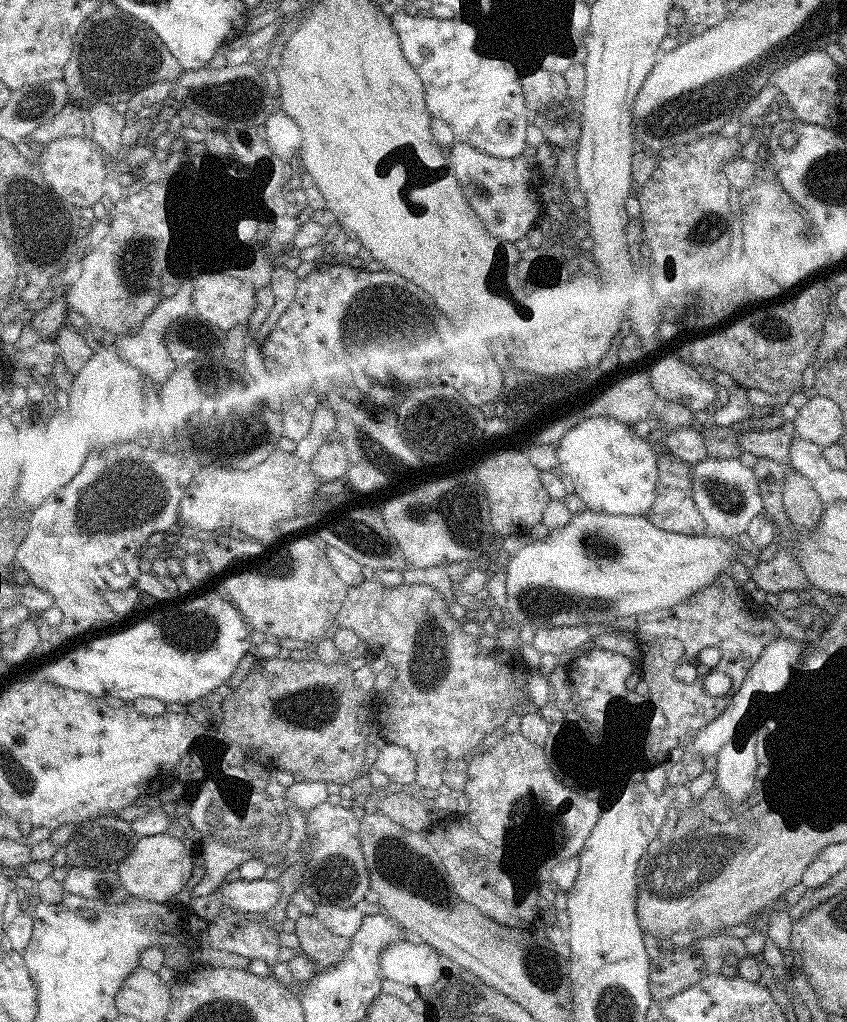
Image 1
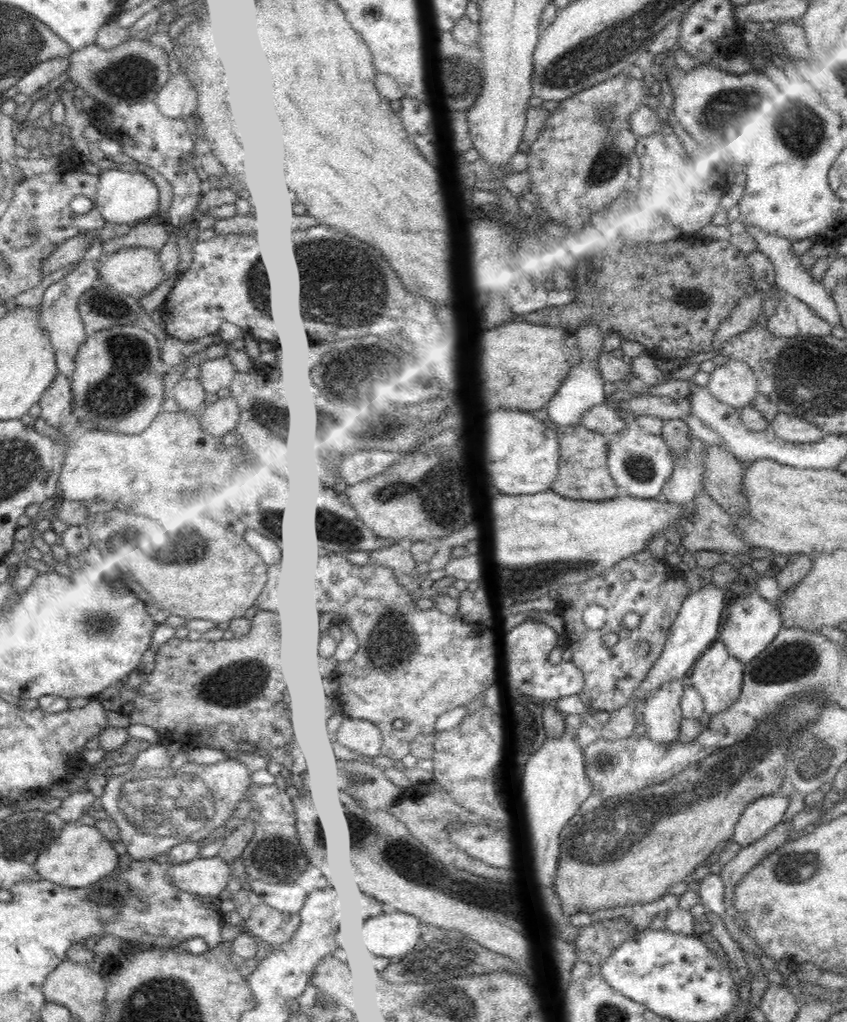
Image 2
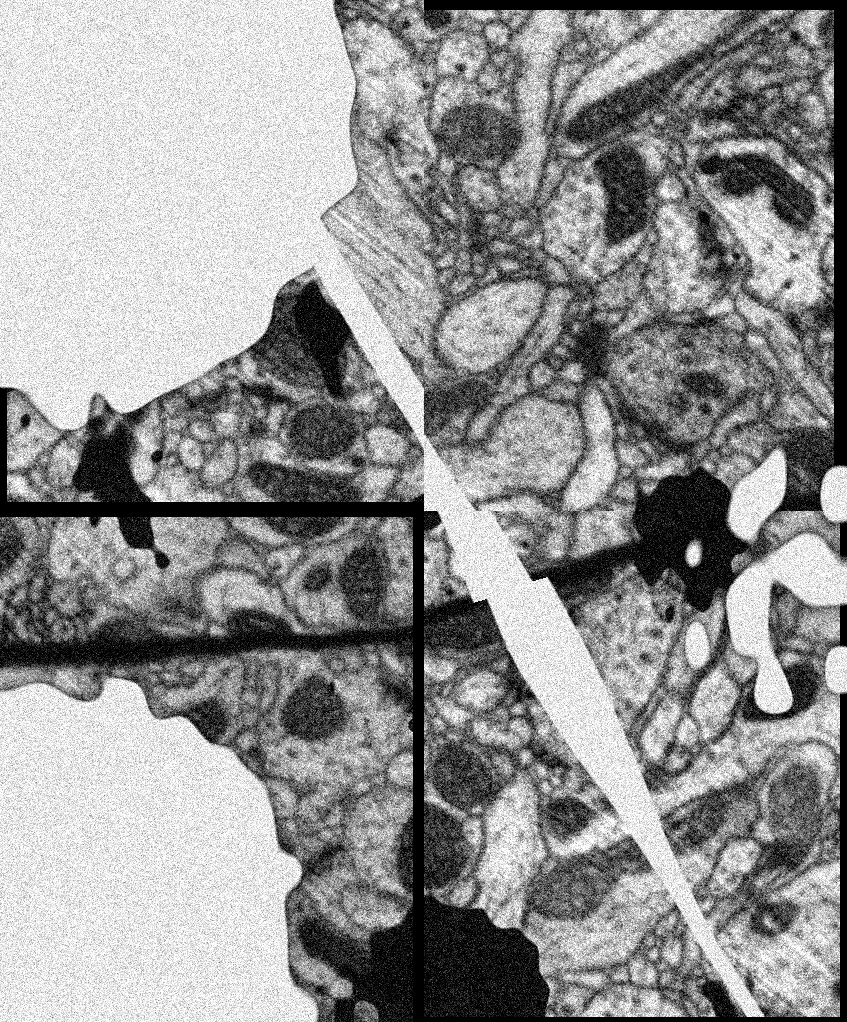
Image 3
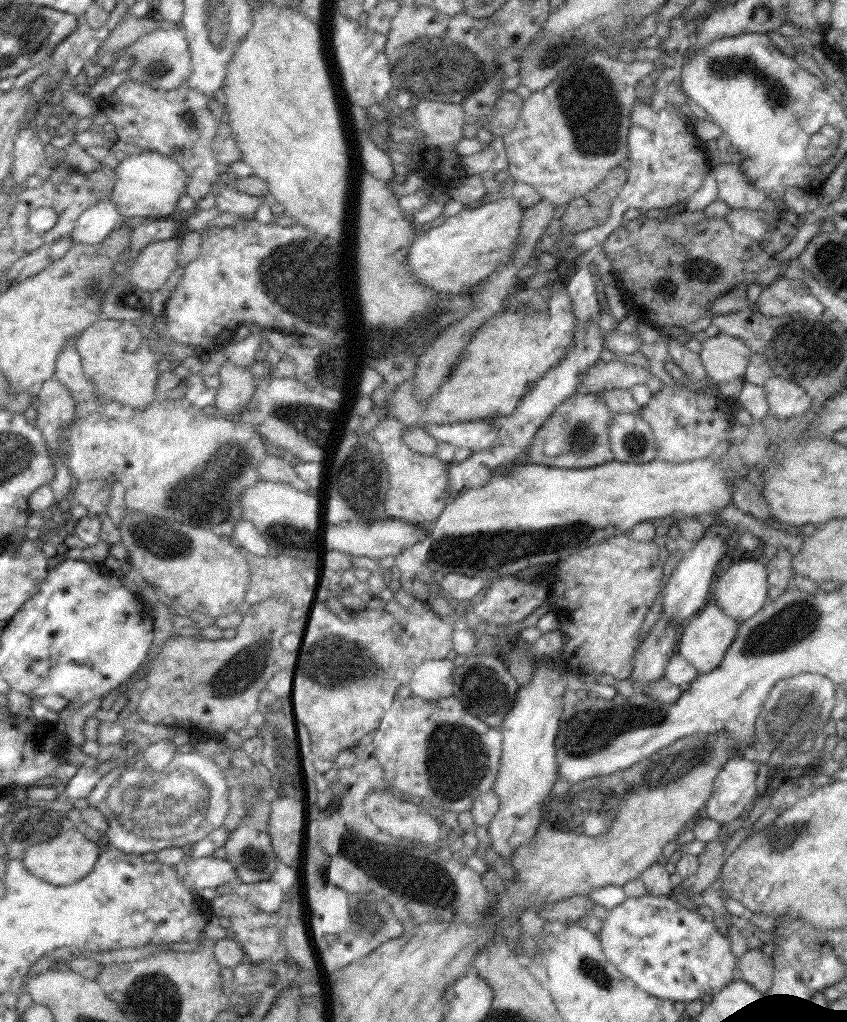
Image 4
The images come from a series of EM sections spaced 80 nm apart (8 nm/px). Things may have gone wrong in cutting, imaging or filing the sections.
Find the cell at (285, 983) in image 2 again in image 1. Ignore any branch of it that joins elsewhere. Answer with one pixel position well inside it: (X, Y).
(333, 1003)

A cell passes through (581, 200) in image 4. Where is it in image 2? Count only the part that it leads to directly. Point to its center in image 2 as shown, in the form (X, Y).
(672, 302)

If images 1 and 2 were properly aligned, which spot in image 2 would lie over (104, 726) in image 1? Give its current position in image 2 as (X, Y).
(13, 724)

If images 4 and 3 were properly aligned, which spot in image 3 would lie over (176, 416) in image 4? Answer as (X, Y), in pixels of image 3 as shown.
(173, 484)

